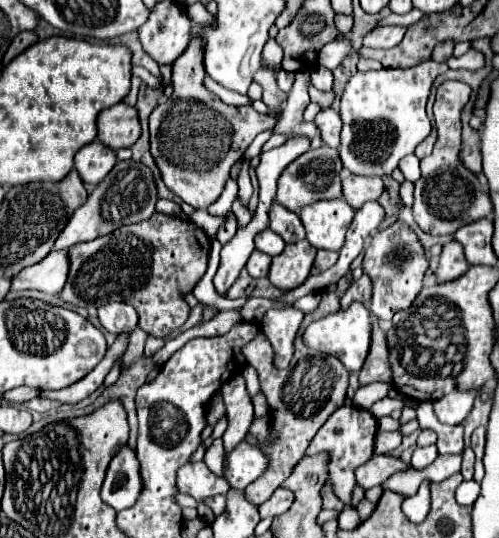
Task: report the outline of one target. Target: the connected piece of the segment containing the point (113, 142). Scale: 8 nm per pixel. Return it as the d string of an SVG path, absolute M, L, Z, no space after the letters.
M117 103L109 109L103 109L97 119L97 129L97 139L113 151L131 147L141 135L137 109L125 103Z

